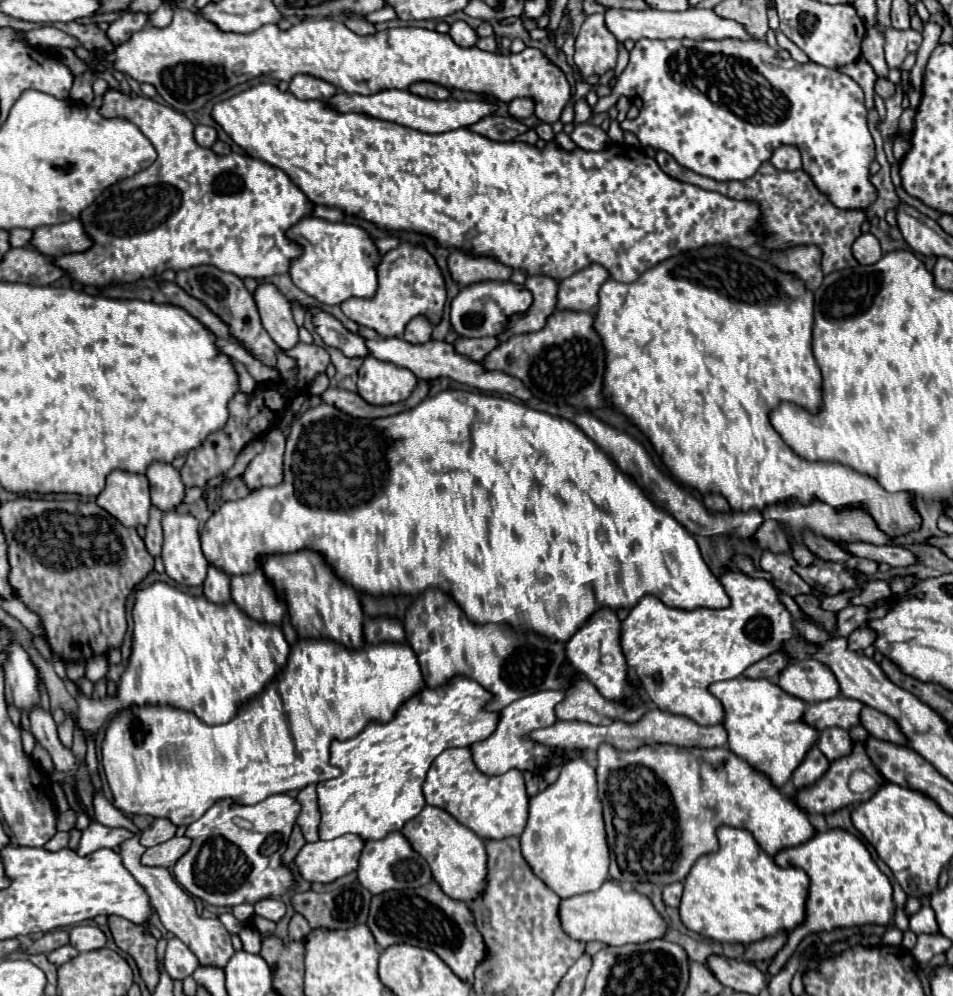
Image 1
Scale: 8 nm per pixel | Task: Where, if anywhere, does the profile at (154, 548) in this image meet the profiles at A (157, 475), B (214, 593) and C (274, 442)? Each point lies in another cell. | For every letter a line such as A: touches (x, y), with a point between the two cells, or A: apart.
A: touches (158, 508)
B: apart
C: apart

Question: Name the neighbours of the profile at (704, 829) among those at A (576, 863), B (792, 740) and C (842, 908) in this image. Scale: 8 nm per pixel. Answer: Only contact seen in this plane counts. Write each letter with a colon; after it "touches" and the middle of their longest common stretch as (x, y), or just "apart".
A: touches (603, 819)
B: touches (754, 767)
C: touches (796, 845)

